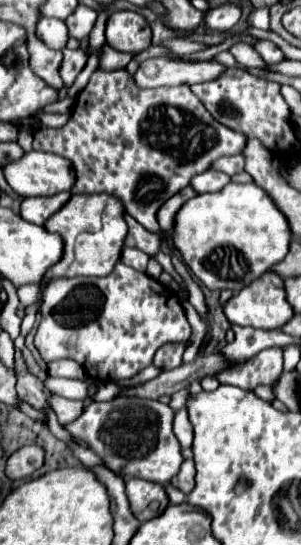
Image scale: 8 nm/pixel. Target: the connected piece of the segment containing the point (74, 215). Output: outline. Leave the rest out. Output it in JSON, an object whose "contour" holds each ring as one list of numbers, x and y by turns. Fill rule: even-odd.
{"contour":[[96,193,96,195,72,195,70,201,46,221,46,229,62,235,64,239,64,257,54,265,46,277,106,277,112,273,118,263,126,239,126,209,120,199,114,195]]}

